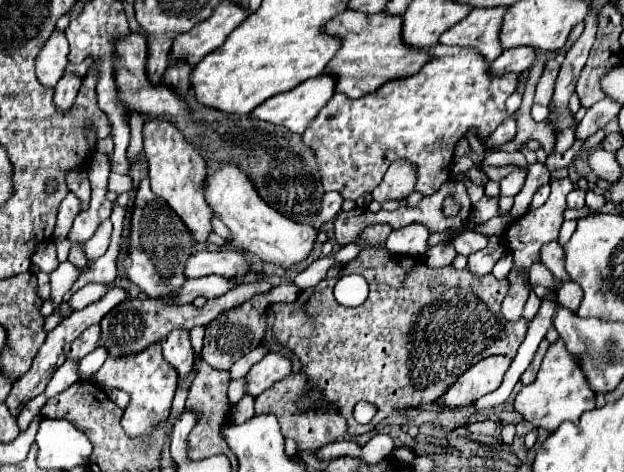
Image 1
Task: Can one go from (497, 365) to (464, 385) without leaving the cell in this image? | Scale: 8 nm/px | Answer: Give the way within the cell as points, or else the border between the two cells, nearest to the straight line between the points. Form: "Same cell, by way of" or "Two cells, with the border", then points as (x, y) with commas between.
Same cell, by way of (480, 377)

